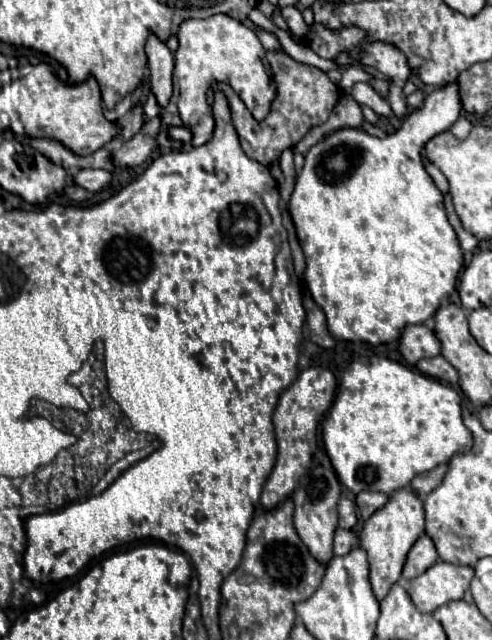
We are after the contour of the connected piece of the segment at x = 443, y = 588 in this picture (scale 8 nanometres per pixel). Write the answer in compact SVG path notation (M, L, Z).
M436 562L424 574L410 580L408 592L420 612L434 612L452 600L462 600L470 586L474 570L448 562Z

